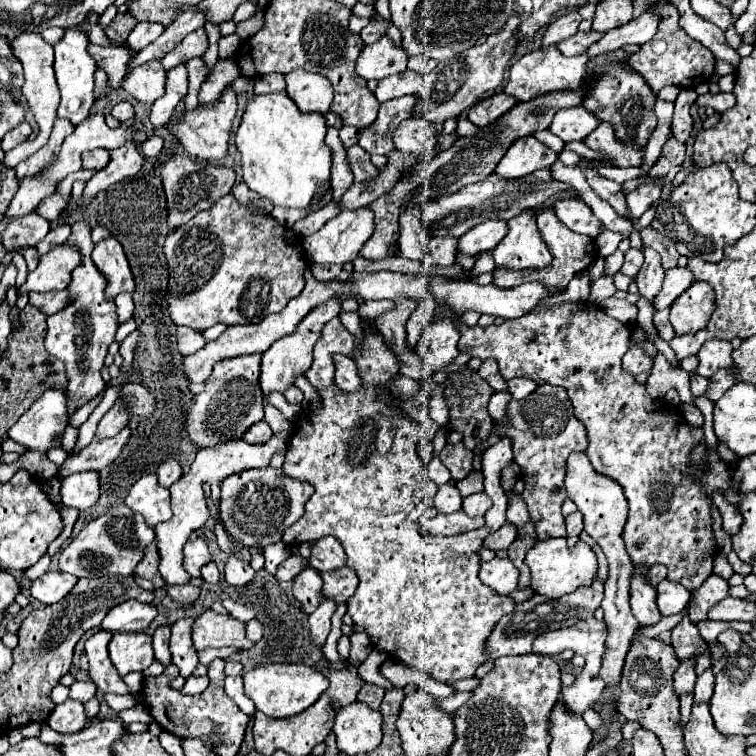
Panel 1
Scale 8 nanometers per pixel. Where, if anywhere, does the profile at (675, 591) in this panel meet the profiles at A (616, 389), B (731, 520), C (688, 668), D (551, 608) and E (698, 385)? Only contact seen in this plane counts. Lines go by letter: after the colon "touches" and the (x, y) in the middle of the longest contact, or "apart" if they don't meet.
A: touches (678, 583)
B: apart
C: apart
D: apart
E: apart

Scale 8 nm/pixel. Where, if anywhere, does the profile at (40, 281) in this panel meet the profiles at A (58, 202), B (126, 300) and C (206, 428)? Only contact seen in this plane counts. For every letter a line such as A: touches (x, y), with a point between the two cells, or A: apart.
A: apart
B: apart
C: apart

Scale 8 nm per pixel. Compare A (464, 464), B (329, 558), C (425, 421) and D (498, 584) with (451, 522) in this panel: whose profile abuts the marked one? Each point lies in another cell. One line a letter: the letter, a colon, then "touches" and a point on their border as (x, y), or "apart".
A: apart
B: apart
C: touches (457, 533)
D: apart

